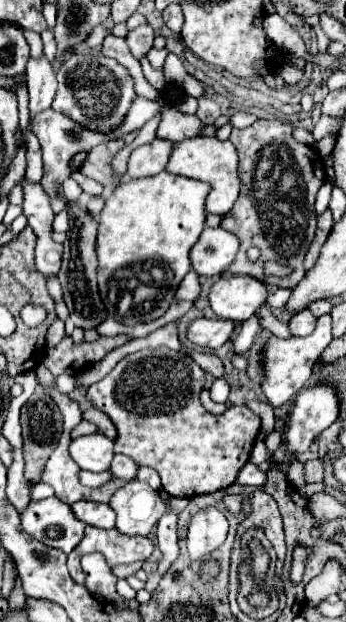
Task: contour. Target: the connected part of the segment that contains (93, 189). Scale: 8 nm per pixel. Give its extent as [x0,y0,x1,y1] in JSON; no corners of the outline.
[71,171,103,197]

